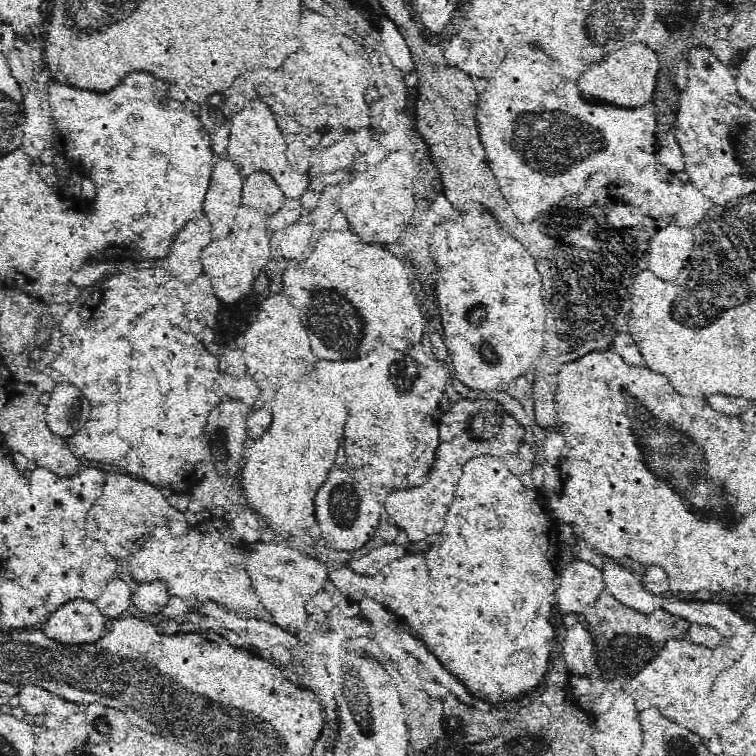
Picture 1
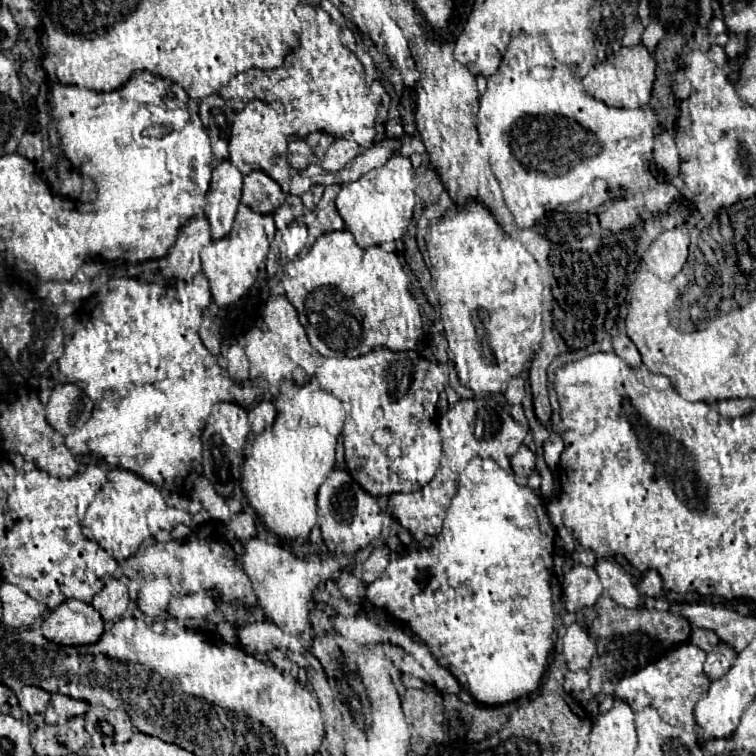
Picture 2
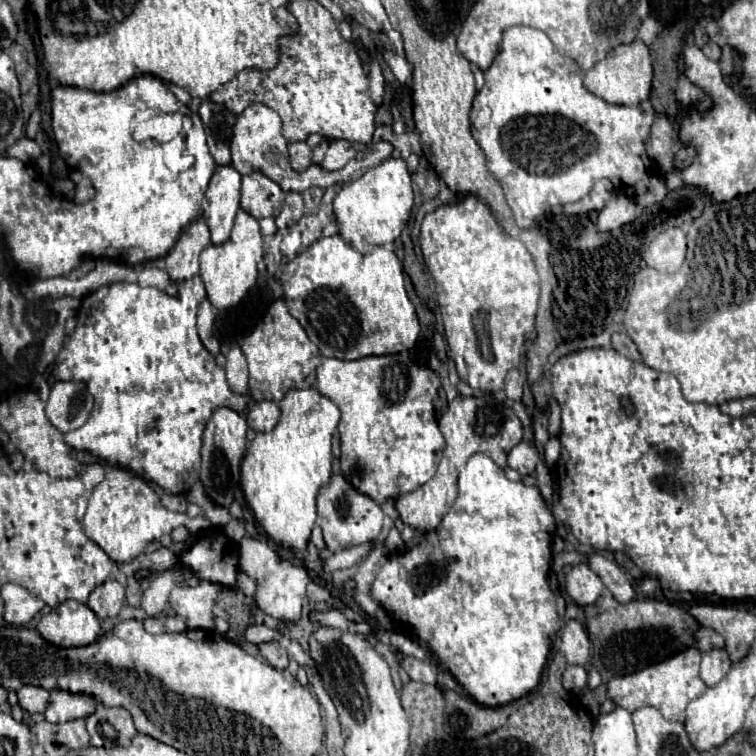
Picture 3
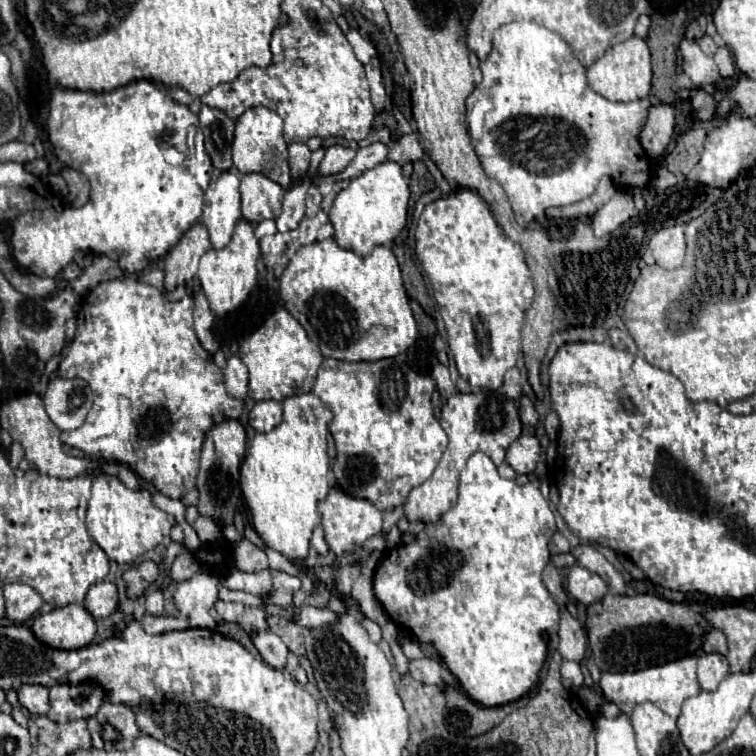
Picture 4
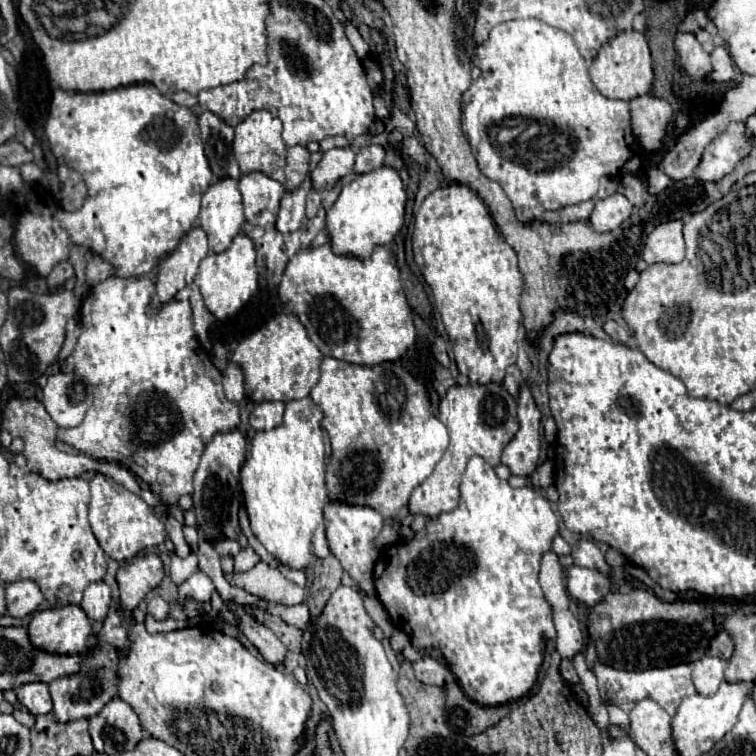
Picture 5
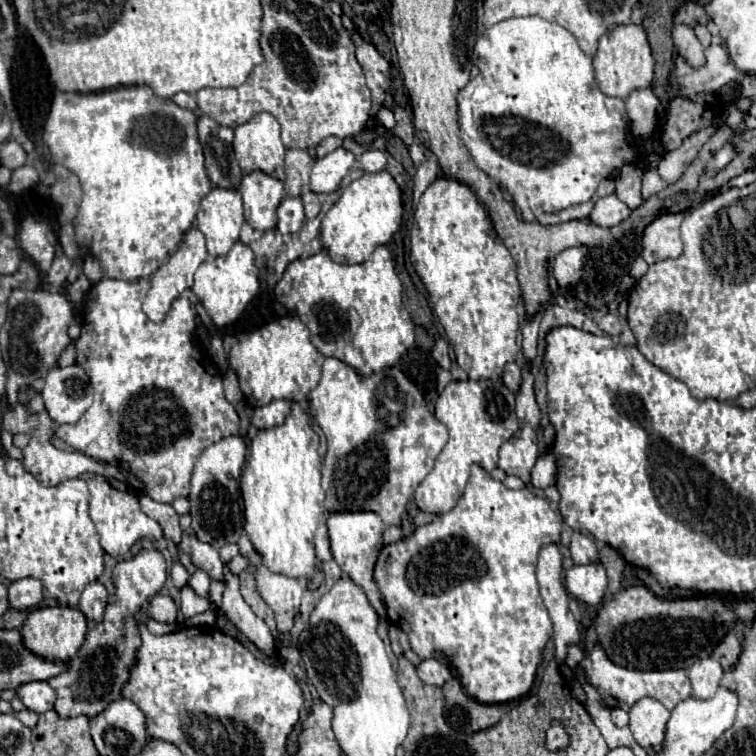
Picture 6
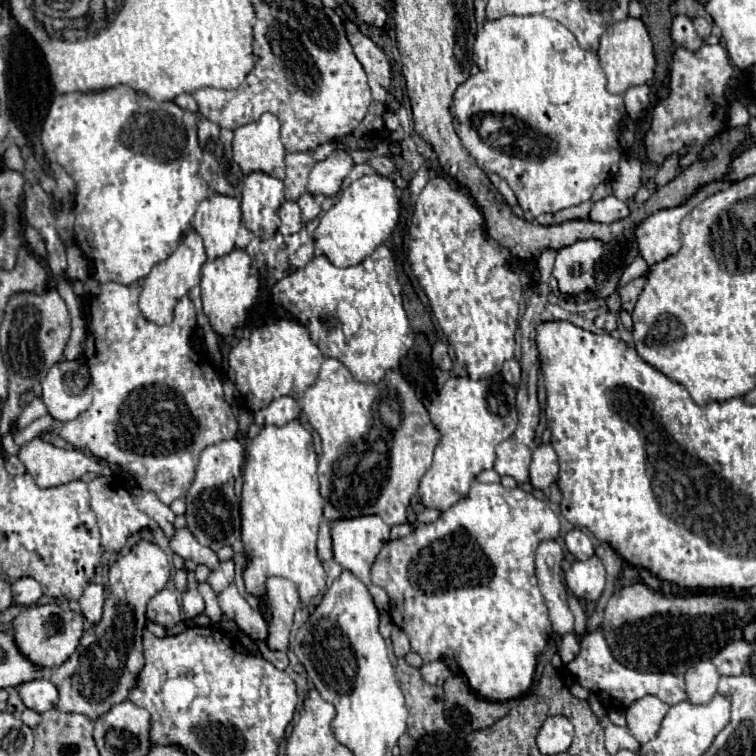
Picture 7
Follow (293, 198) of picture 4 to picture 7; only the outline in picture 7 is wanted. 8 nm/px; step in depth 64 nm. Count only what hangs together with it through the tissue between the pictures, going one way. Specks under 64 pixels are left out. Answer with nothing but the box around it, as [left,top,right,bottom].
[278,200,302,236]

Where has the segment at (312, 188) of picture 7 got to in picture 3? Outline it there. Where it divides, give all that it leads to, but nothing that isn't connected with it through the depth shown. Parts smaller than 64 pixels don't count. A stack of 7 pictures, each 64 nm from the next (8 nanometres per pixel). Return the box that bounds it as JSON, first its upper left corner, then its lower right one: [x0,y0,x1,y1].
[322,140,356,170]

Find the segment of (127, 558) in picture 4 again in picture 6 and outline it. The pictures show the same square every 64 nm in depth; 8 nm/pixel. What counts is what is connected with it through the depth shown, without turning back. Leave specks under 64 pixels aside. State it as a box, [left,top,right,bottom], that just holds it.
[88,476,164,558]

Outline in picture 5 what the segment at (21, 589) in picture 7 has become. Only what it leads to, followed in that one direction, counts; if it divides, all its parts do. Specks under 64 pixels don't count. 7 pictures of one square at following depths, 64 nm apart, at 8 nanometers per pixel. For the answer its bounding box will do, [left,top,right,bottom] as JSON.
[6,580,44,618]

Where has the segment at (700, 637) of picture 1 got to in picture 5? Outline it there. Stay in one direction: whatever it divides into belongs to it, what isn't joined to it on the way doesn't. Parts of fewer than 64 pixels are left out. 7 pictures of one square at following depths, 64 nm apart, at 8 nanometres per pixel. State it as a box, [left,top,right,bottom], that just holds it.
[708,630,734,660]

